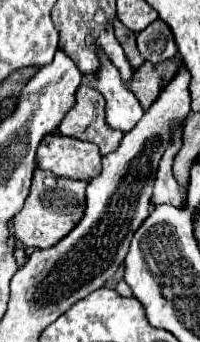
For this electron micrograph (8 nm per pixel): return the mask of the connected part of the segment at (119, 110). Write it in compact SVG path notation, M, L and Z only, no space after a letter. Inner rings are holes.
M101 55L101 69L99 69L97 79L93 79L91 87L97 89L105 97L107 123L113 129L127 133L143 117L145 111L139 105L137 97L127 89L127 85L121 81L117 69L113 67L113 63L105 55Z

